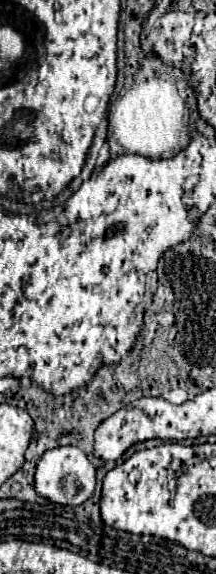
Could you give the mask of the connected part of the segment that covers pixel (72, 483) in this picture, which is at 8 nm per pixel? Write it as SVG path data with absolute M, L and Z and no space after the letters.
M61 446L61 448L47 450L37 462L35 490L37 490L37 494L49 498L55 504L79 506L95 490L95 466L89 462L85 452L77 446Z

